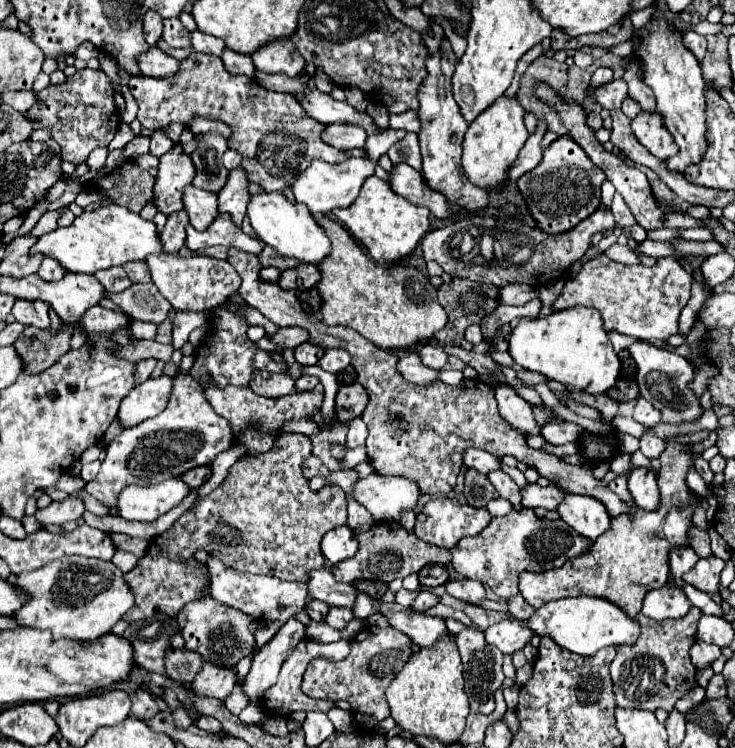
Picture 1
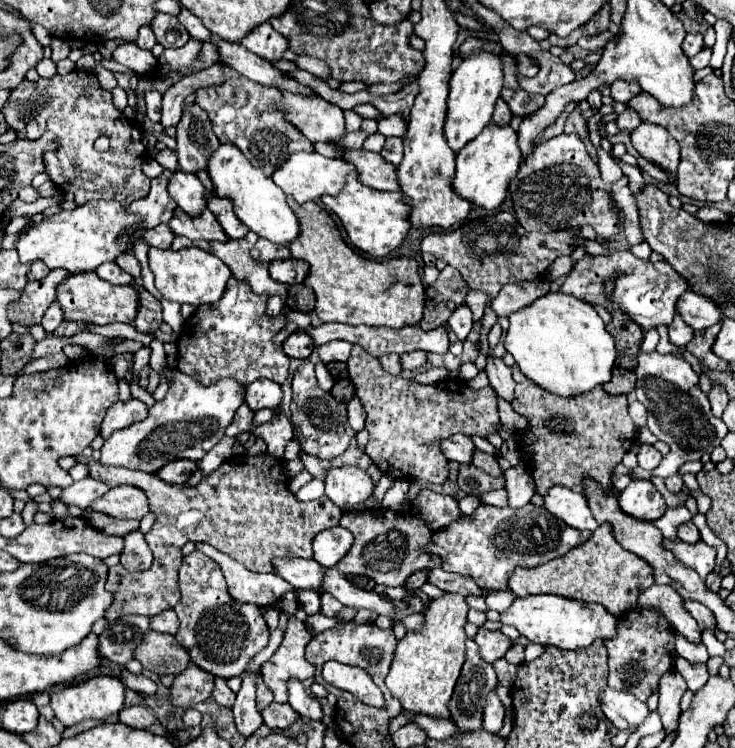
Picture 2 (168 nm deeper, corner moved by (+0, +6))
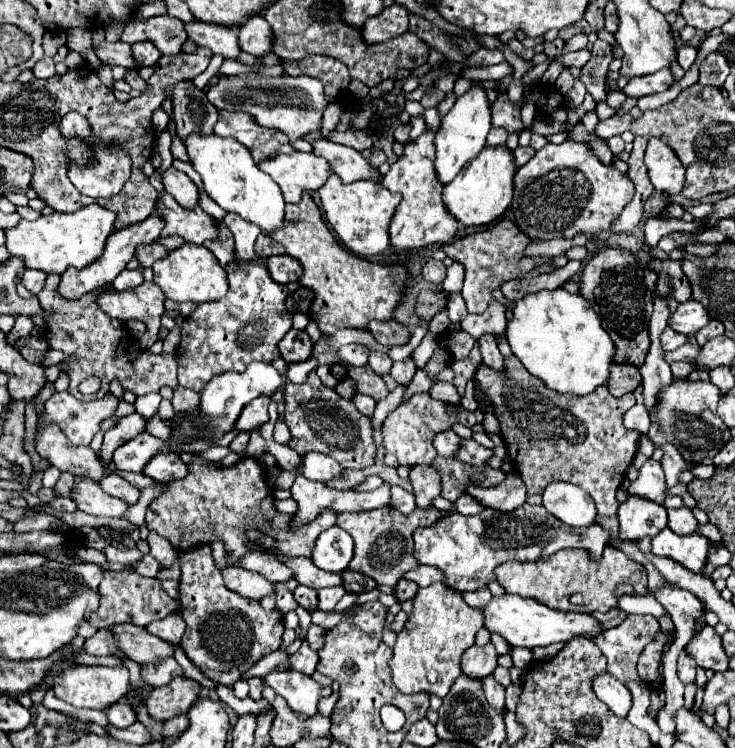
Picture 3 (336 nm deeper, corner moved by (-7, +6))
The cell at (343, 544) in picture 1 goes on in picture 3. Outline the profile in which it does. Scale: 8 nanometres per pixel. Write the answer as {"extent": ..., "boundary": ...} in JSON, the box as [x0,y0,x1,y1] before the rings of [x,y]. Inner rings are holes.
{"extent":[311,526,353,572],"boundary":[[[339,526],[321,532],[311,552],[313,564],[327,572],[343,572],[349,566],[351,556],[353,556],[353,540]]]}

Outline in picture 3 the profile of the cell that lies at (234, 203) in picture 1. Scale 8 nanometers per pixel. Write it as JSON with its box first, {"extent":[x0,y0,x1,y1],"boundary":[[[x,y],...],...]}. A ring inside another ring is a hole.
{"extent":[177,214,291,392],"boundary":[[[227,214],[223,222],[233,232],[237,256],[237,260],[225,268],[229,292],[221,300],[197,304],[181,326],[181,344],[177,350],[177,382],[195,392],[201,392],[217,374],[227,370],[243,372],[251,362],[271,362],[279,358],[277,344],[291,330],[291,314],[285,308],[287,286],[277,284],[269,276],[265,262],[253,248],[261,230],[237,214]]]}

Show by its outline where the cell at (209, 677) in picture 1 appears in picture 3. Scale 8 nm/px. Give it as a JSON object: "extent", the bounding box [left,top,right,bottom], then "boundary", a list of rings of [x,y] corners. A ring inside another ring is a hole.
{"extent":[145,678,201,722],"boundary":[[[177,678],[167,686],[153,688],[145,698],[145,706],[151,718],[165,722],[179,714],[187,714],[193,702],[199,698],[199,692],[201,686],[191,678]]]}

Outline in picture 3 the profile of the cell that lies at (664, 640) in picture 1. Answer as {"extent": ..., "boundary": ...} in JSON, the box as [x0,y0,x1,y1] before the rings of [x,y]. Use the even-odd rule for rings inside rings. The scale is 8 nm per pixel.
{"extent":[593,616,659,684],"boundary":[[[627,616],[623,624],[617,628],[601,632],[593,642],[601,648],[607,658],[607,672],[621,680],[623,684],[631,680],[639,680],[637,676],[637,658],[643,648],[655,638],[659,632],[659,622],[653,616]]]}

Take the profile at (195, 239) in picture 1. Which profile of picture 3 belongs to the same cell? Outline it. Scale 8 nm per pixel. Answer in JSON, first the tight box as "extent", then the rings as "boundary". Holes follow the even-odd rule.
{"extent":[155,192,217,244],"boundary":[[[161,192],[155,204],[155,214],[163,218],[165,228],[161,230],[161,236],[181,236],[189,244],[203,244],[205,240],[211,240],[217,236],[217,226],[211,216],[207,216],[199,206],[185,210],[181,208],[173,196],[167,192]]]}

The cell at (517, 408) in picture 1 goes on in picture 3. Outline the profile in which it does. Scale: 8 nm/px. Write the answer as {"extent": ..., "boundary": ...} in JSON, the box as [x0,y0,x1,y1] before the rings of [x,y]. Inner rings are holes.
{"extent":[479,334,503,370],"boundary":[[[483,334],[479,340],[479,350],[481,350],[481,356],[483,356],[483,364],[487,364],[489,368],[493,370],[503,370],[503,356],[497,348],[497,342],[495,342],[495,336],[493,334]]]}

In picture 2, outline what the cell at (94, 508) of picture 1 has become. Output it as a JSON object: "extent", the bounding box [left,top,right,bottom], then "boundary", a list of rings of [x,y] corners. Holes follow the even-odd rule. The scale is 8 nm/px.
{"extent":[90,512,138,536],"boundary":[[[90,512],[90,522],[98,530],[102,530],[106,534],[116,534],[116,536],[124,536],[132,530],[138,530],[138,520],[118,520],[104,512]]]}

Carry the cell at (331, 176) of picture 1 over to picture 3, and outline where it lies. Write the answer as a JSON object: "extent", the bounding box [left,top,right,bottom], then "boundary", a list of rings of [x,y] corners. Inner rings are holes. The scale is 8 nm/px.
{"extent":[257,152,331,202],"boundary":[[[311,152],[275,156],[275,160],[257,162],[257,166],[279,184],[285,202],[301,200],[301,192],[317,190],[331,176],[327,160]]]}

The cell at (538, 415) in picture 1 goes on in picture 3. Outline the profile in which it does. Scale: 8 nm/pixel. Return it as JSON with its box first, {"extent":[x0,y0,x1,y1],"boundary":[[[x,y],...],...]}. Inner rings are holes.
{"extent":[475,356,639,514],"boundary":[[[515,356],[505,358],[503,372],[493,372],[493,368],[481,364],[475,372],[475,388],[493,406],[493,414],[501,424],[499,436],[507,446],[527,494],[541,494],[547,484],[565,480],[583,488],[593,498],[597,514],[617,514],[619,504],[615,494],[625,478],[627,466],[633,462],[639,440],[639,432],[623,426],[623,414],[635,404],[633,394],[615,398],[607,386],[587,396],[559,394],[531,376]],[[577,418],[585,430],[579,430]]]}

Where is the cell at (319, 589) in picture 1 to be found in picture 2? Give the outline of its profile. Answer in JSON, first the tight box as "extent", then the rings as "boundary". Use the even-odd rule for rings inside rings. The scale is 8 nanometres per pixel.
{"extent":[274,558,326,590],"boundary":[[[282,558],[274,560],[274,566],[274,572],[290,582],[296,590],[322,590],[322,576],[326,568],[322,568],[322,564],[316,564],[314,558]]]}

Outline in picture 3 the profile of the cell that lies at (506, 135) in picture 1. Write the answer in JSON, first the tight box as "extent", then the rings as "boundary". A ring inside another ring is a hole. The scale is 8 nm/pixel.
{"extent":[443,148,517,226],"boundary":[[[483,148],[483,152],[471,160],[453,180],[443,188],[443,200],[449,214],[455,216],[455,220],[463,226],[487,226],[493,220],[497,220],[513,198],[513,176],[517,172],[513,154],[505,148]]]}

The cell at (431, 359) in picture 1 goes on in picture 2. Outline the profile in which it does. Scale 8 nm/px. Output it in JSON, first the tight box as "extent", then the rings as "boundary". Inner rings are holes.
{"extent":[402,350,428,370],"boundary":[[[414,350],[414,352],[406,352],[402,354],[402,366],[406,370],[416,370],[416,368],[422,368],[428,360],[428,352],[422,352],[422,350]]]}

